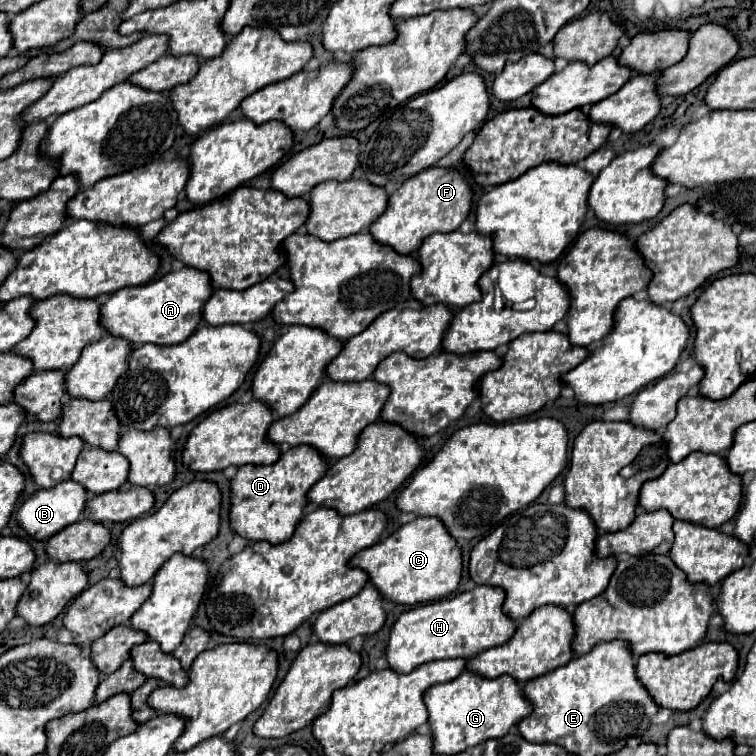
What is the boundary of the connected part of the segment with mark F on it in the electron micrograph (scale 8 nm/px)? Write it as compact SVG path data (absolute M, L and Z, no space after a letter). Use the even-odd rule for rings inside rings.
M429 168L411 180L405 180L391 196L387 210L369 228L373 238L395 248L399 254L415 254L423 240L435 232L457 230L469 216L473 204L473 188L455 168Z

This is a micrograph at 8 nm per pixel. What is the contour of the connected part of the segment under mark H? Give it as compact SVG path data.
M477 586L471 592L461 592L461 594L455 594L451 598L431 602L425 606L417 606L409 612L403 612L391 628L391 636L389 636L389 644L387 644L387 652L385 652L389 666L395 672L407 674L425 662L443 660L443 658L465 658L465 660L469 660L469 658L473 658L473 656L477 656L489 648L505 644L515 634L517 626L509 618L509 614L503 610L503 602L505 602L505 590L503 588Z

